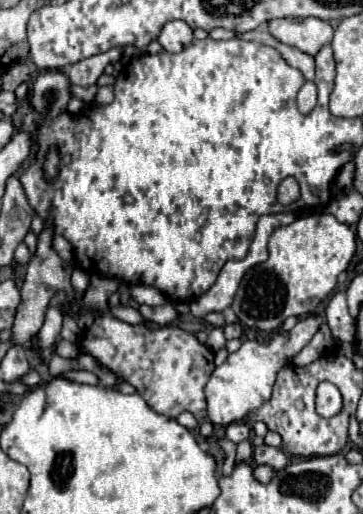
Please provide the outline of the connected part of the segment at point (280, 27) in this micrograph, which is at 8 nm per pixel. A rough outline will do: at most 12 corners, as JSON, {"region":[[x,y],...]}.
{"region":[[315,17],[271,19],[269,33],[315,55],[333,37]]}

